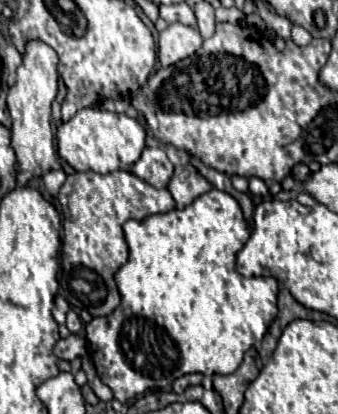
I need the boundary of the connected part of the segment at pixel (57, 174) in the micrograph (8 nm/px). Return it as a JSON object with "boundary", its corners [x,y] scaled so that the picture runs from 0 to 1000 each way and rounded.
{"boundary":[[[160,411],[160,415],[142,415],[142,420],[130,425],[130,449],[136,449],[136,459],[148,464],[154,478],[166,478],[178,449],[189,444],[189,430],[195,430],[195,420],[189,420],[183,411]]]}

